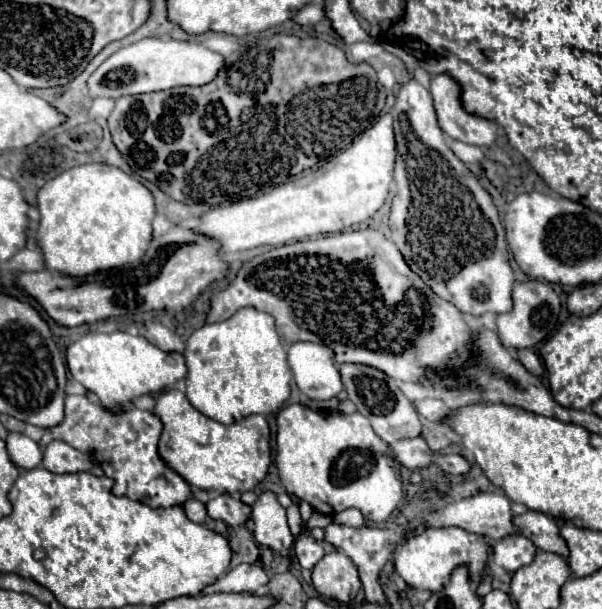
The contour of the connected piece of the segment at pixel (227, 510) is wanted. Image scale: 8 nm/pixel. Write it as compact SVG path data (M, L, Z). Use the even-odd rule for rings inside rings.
M220 494L216 498L212 498L208 504L208 516L216 518L216 520L224 520L228 526L244 526L246 520L250 520L252 516L252 506L240 502L240 498L228 496L228 494Z

